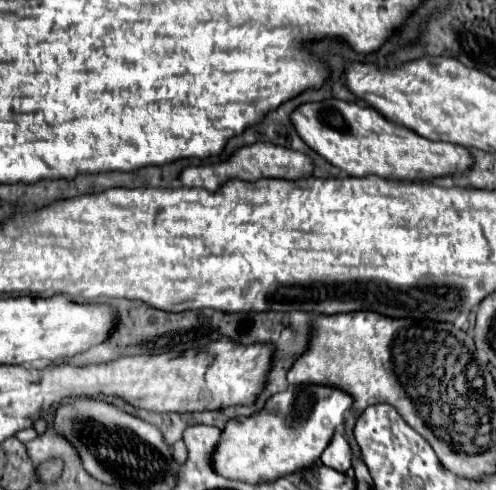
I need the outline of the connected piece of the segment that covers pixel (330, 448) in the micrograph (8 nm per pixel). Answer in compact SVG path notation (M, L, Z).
M338 428L338 432L334 432L334 440L330 440L330 444L326 446L326 450L320 456L324 466L334 468L338 472L346 472L352 466L352 452L350 452L350 446L342 432L344 432L342 428Z

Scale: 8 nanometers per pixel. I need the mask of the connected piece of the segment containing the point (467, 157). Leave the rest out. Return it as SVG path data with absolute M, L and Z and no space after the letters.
M324 100L322 106L322 102L310 102L298 106L290 120L312 150L348 176L374 174L380 178L394 176L396 180L432 182L456 172L466 172L474 166L474 156L468 148L448 142L432 142L410 132L410 128L398 128L398 124L390 124L390 120L366 104Z

